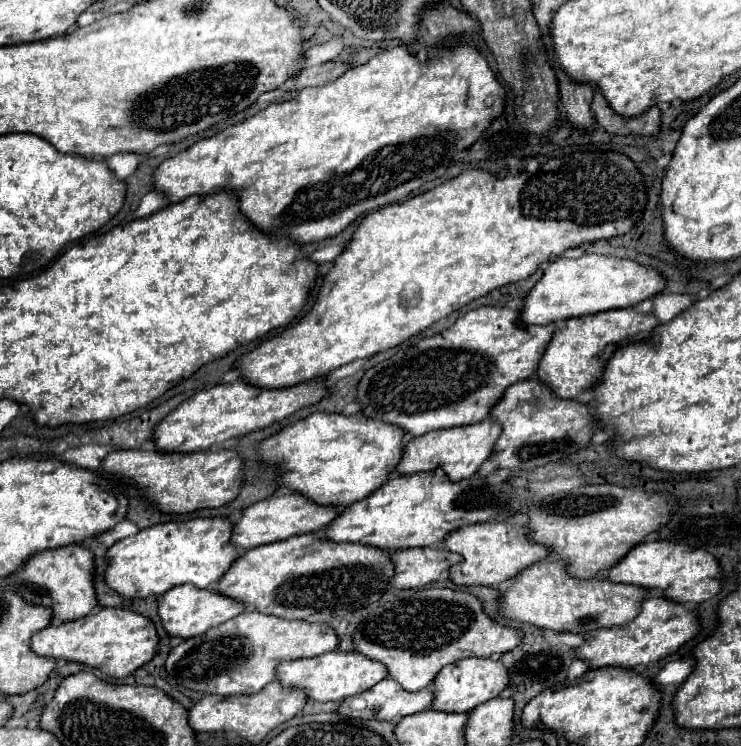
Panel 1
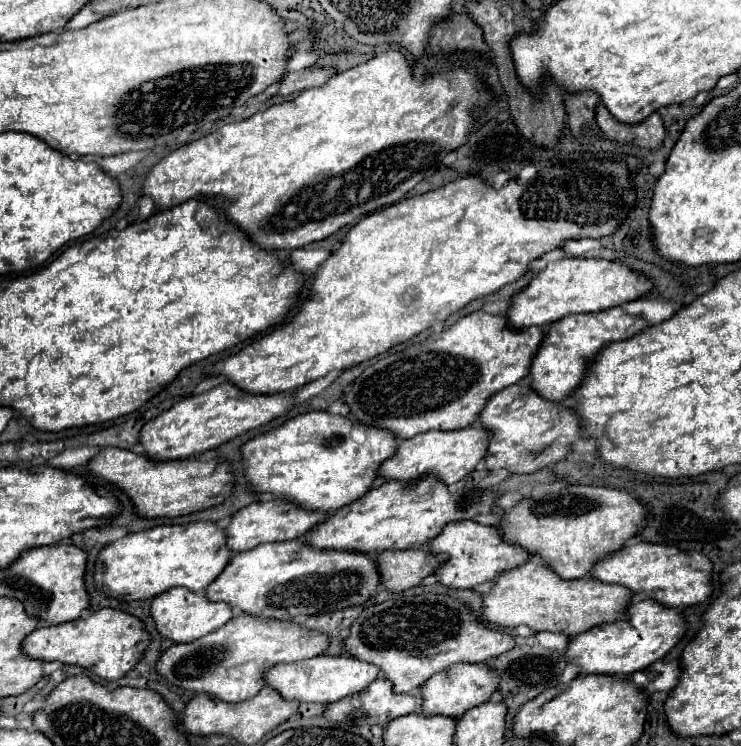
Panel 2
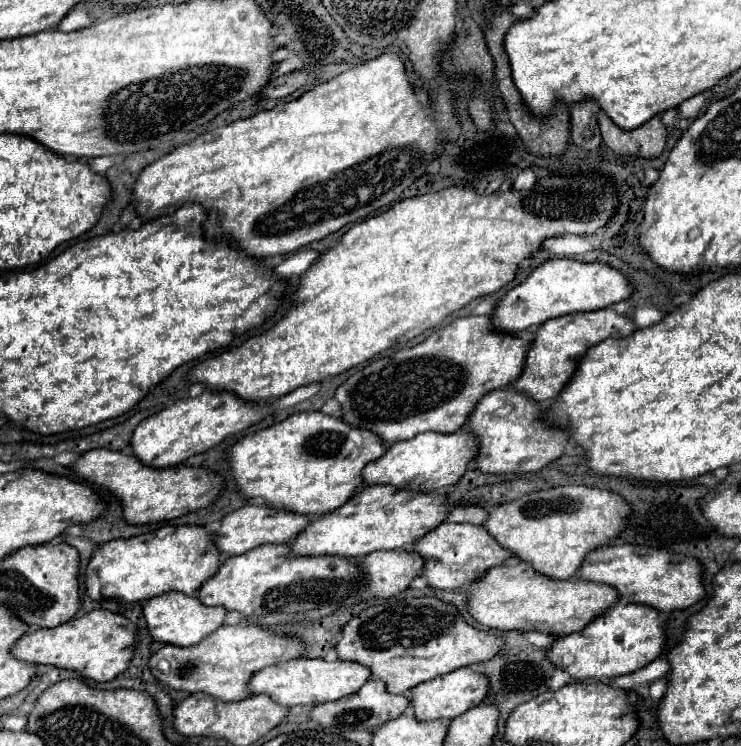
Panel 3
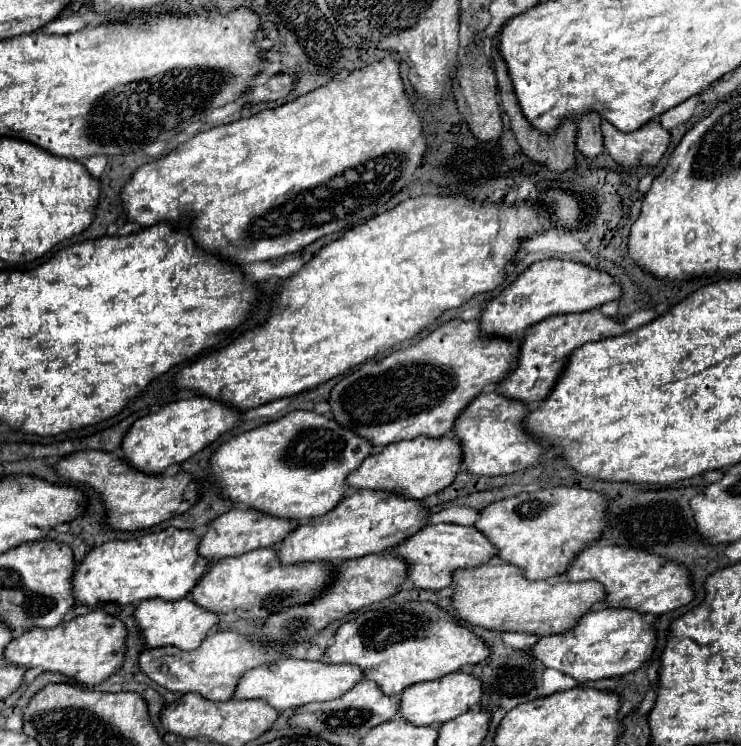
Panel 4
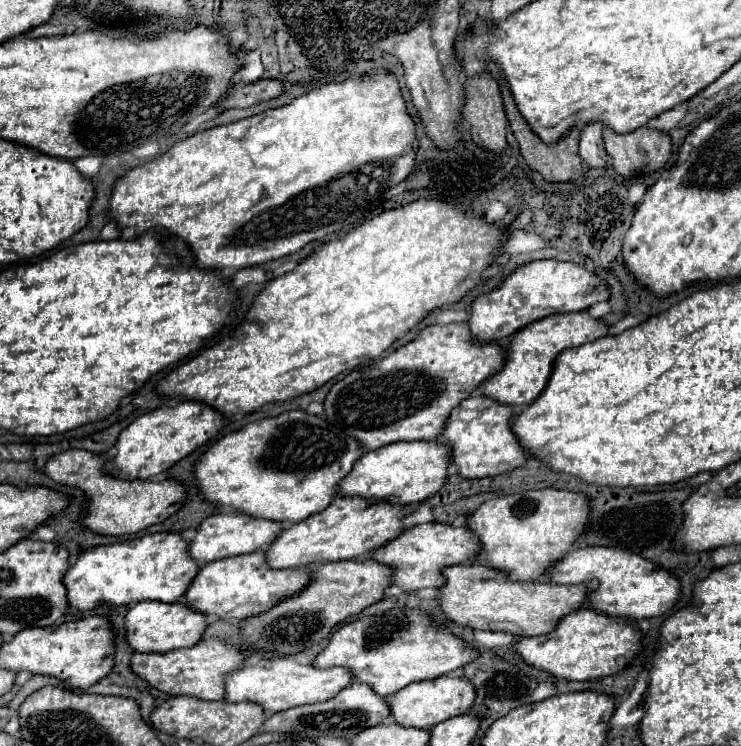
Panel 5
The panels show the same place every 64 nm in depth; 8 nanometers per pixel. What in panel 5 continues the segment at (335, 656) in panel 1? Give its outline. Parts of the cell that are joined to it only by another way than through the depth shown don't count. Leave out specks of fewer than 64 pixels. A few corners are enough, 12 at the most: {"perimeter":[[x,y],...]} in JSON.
{"perimeter":[[292,658],[260,660],[226,676],[226,702],[266,714],[324,702],[352,670]]}

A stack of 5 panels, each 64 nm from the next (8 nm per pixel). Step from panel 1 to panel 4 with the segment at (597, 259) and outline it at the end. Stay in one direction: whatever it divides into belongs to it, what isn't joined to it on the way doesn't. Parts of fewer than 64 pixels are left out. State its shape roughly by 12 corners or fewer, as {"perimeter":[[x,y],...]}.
{"perimeter":[[534,262],[484,306],[488,336],[618,300],[608,272]]}

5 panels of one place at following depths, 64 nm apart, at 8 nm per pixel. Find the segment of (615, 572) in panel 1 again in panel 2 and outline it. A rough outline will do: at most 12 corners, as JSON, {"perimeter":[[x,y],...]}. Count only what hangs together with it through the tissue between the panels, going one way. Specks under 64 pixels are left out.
{"perimeter":[[630,544],[594,566],[670,608],[712,596],[702,552]]}

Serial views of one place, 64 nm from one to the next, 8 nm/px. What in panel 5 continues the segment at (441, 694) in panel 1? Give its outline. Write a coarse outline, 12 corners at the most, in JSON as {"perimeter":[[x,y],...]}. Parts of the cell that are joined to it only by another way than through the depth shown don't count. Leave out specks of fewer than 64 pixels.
{"perimeter":[[448,674],[408,684],[388,704],[398,724],[432,728],[468,714],[476,690]]}

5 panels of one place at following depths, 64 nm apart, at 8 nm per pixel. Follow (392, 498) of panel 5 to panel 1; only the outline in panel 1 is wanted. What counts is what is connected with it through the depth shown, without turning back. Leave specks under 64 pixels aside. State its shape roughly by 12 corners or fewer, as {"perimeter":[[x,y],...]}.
{"perimeter":[[484,422],[412,438],[398,472],[442,468],[472,476],[494,450],[500,424]]}

